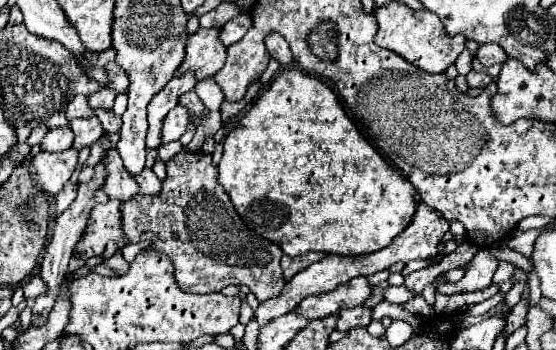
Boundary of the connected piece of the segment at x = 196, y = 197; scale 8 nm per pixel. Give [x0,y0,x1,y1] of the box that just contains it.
[122,151,286,301]

